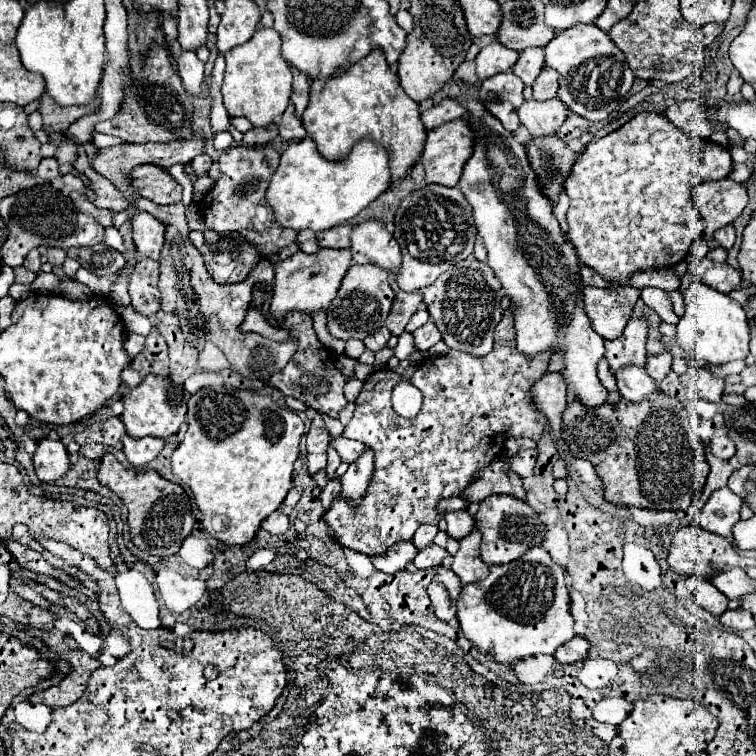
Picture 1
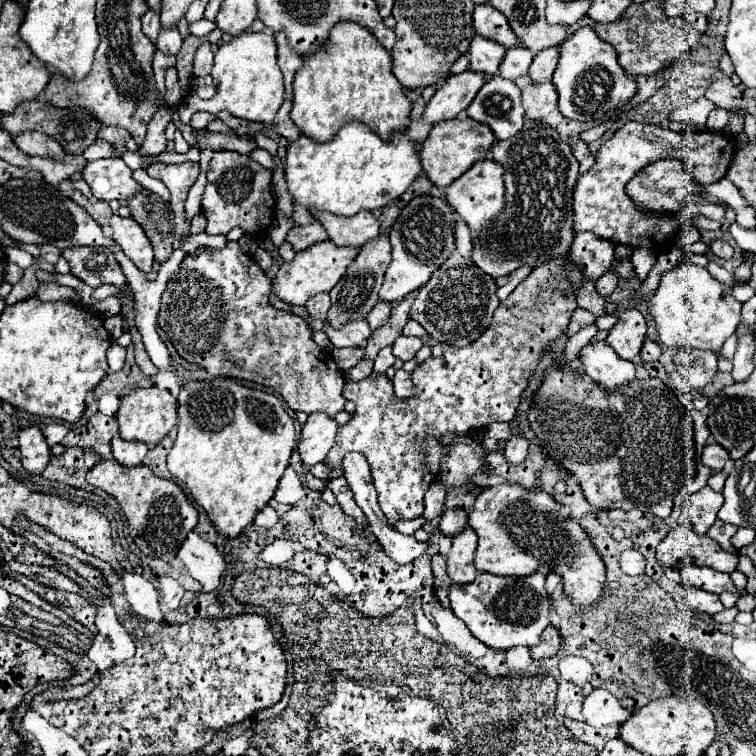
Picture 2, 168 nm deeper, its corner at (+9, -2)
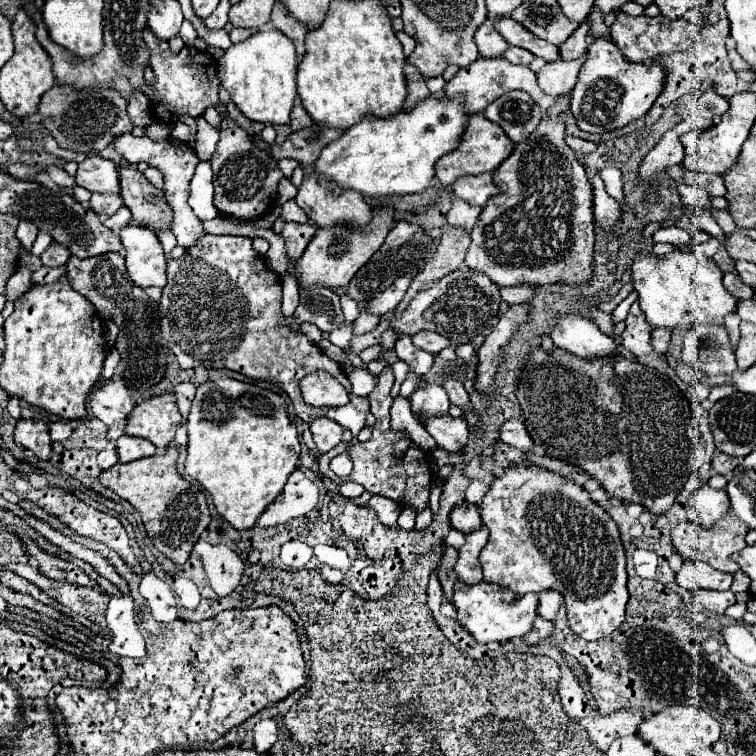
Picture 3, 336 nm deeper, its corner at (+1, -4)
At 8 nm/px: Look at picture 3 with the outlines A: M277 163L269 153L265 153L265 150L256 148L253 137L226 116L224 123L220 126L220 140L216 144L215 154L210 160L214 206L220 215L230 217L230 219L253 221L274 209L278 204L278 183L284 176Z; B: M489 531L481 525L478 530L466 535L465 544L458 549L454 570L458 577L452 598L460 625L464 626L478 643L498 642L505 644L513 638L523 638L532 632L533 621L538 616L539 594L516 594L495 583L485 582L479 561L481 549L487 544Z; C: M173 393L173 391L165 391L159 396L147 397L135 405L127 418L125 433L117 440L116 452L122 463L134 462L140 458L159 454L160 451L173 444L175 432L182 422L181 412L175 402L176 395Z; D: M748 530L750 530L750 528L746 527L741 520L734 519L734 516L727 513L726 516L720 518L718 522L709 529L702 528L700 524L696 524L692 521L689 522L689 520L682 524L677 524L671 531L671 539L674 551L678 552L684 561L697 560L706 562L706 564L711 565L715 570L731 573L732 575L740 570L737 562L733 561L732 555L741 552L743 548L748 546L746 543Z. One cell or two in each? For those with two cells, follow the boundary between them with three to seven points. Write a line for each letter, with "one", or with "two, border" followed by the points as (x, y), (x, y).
A: one
B: two, border (458, 580), (460, 579), (468, 584), (483, 581)
C: two, border (124, 434), (127, 433), (148, 439), (159, 451)
D: one

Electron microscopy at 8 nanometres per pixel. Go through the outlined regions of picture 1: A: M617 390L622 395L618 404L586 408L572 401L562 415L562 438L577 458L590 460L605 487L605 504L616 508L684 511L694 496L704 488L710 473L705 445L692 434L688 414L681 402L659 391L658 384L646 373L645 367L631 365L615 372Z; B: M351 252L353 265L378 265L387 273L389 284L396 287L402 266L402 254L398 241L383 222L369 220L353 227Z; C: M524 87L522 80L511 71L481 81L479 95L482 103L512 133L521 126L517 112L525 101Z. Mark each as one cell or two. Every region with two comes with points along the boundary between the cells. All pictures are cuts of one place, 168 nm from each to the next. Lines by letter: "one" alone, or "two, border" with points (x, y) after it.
A: two, border (658, 391), (638, 402), (625, 398), (622, 399)
B: one
C: one

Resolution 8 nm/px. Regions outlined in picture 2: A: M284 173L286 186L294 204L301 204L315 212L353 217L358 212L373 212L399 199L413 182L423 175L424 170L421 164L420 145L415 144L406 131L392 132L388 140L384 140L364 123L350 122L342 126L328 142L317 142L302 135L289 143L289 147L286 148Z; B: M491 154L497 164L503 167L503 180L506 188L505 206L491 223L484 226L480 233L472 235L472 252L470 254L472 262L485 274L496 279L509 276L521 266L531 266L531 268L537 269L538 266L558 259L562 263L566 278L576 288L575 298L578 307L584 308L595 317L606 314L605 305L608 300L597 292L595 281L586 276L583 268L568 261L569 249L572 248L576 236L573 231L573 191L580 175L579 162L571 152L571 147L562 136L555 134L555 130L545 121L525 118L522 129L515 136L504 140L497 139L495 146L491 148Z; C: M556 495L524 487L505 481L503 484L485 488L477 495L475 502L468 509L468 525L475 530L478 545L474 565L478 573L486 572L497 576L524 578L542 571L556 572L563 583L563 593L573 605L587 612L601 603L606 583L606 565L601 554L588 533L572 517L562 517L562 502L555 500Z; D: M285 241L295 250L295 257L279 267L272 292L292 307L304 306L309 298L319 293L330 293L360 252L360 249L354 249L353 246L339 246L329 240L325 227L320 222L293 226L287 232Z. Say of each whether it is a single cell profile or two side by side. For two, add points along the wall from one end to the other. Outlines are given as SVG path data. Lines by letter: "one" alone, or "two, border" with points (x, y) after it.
A: one
B: one
C: one
D: two, border (328, 240), (317, 241), (295, 253)

